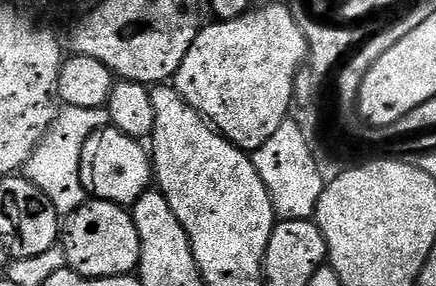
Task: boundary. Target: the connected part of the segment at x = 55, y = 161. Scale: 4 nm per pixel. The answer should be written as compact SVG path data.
M68 105L56 112L46 135L39 140L39 146L31 152L31 157L25 166L25 176L46 195L49 203L53 203L59 214L66 215L77 211L77 207L81 207L84 201L88 200L88 190L79 174L83 148L89 135L110 125L111 117L107 114L106 108L94 109Z

